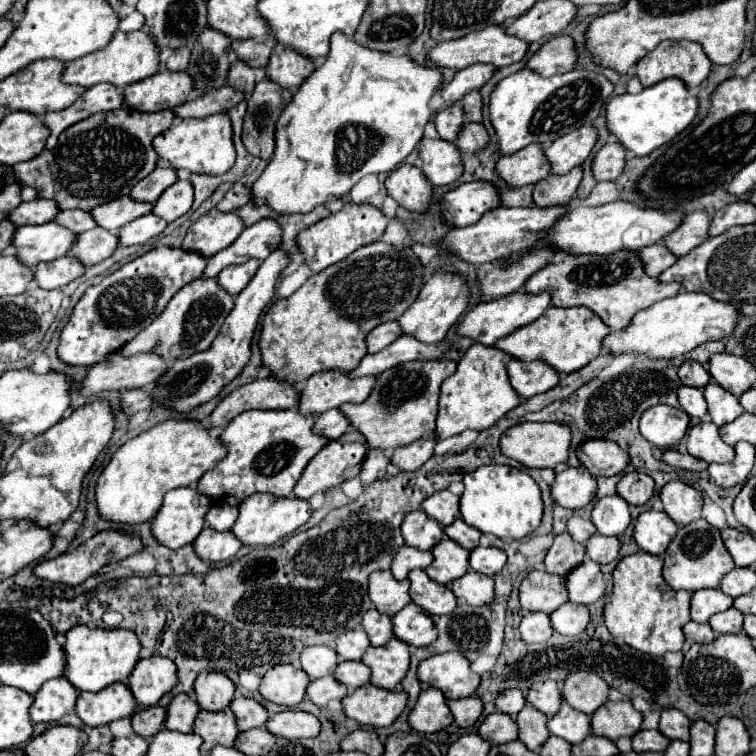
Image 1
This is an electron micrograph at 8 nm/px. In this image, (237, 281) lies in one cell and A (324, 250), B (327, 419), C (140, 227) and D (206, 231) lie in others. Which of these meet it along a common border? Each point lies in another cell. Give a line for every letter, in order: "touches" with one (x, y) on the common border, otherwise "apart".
A: apart
B: apart
C: apart
D: apart

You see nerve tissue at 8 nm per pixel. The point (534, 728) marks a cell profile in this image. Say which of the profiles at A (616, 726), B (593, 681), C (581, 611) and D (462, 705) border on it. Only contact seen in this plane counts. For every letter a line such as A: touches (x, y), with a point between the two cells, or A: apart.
A: apart
B: apart
C: apart
D: apart

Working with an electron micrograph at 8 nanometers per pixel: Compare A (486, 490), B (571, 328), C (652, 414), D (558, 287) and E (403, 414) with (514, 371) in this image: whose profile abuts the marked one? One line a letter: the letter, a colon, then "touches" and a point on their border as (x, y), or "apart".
A: apart
B: touches (534, 359)
C: apart
D: apart
E: apart

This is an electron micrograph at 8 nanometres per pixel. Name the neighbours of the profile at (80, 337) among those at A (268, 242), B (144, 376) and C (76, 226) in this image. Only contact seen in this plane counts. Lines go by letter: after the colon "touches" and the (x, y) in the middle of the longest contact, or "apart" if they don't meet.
A: touches (204, 267)
B: touches (104, 359)
C: apart

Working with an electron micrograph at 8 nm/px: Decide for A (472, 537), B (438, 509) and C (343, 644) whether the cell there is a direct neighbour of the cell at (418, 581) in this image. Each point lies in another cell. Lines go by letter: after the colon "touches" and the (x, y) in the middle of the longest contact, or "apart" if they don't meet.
A: apart
B: apart
C: apart

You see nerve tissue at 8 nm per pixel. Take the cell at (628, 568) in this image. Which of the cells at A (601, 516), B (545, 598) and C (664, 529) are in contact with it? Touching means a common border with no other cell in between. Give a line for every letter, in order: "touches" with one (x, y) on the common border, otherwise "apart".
A: apart
B: apart
C: touches (649, 553)

